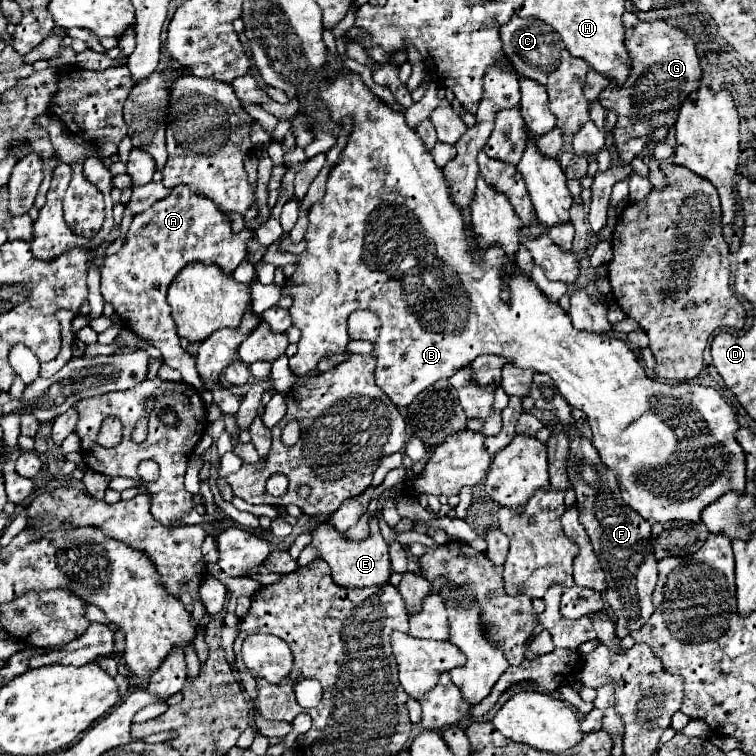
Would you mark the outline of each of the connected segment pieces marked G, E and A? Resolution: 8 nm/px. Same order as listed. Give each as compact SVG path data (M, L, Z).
M633 12L623 14L625 26L625 48L631 56L631 72L623 86L611 82L605 92L601 92L599 102L607 110L615 110L619 120L613 130L613 142L619 154L619 162L609 166L605 172L595 174L595 182L591 186L591 204L589 204L589 226L597 234L607 224L607 206L611 198L611 190L619 180L625 180L633 174L631 162L637 158L645 144L655 140L663 140L667 132L677 122L677 112L681 104L689 98L695 100L697 88L701 86L701 66L695 52L693 40L679 28L669 26L663 20L655 22L641 22Z
M371 520L369 526L371 526L371 536L361 542L343 540L341 532L337 532L335 528L331 528L325 522L319 524L317 530L313 532L311 544L317 546L319 556L331 566L331 578L333 578L333 582L337 582L337 586L361 588L361 586L381 586L381 584L389 582L389 576L393 574L391 560L389 560L389 546L379 532L377 520Z
M180 184L167 198L155 202L153 208L135 214L127 232L127 244L121 246L117 254L105 258L101 270L101 294L105 302L113 304L127 328L149 338L153 346L163 352L163 362L179 370L183 380L197 390L203 388L203 382L195 370L195 358L179 344L177 326L167 304L167 288L181 268L191 262L213 264L225 274L233 274L233 270L247 258L247 242L253 236L255 234L247 228L233 232L229 218L219 212L211 200L197 196L188 186Z

